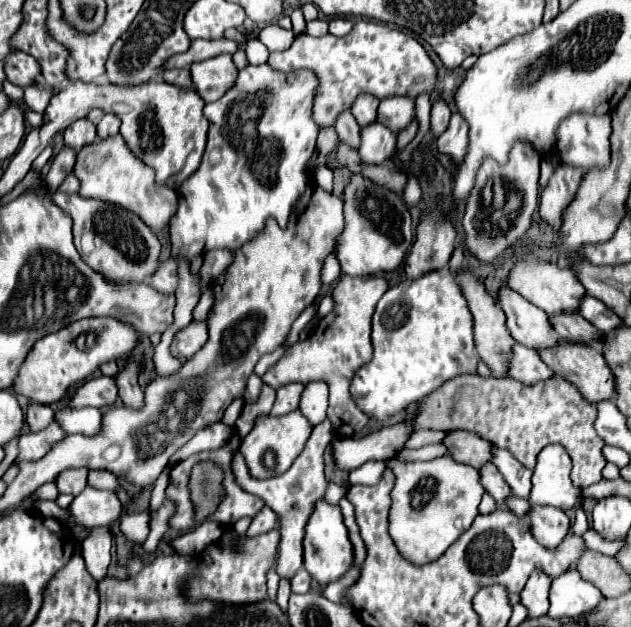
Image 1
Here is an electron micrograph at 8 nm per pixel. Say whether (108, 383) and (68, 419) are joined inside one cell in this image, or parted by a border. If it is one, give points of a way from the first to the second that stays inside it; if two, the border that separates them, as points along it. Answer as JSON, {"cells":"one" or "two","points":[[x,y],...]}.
{"cells":"two","points":[[68,407],[72,409],[95,407],[102,411]]}

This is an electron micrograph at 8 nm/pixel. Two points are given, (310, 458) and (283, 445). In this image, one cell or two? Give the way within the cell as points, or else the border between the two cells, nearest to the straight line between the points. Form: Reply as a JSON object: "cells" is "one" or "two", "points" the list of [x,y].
{"cells":"two","points":[[239,449],[239,452],[244,456],[250,473],[254,477],[265,479],[280,476],[289,470],[295,463],[295,460],[301,455],[314,427]]}

